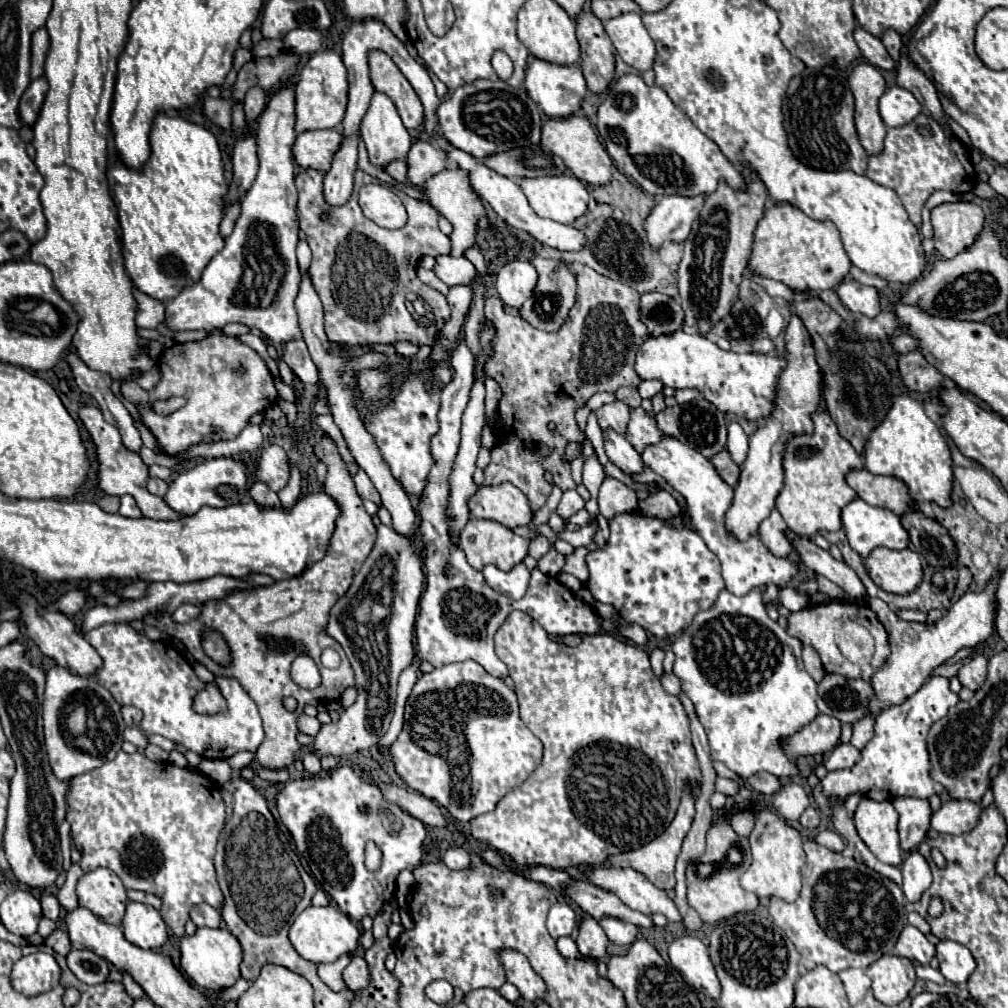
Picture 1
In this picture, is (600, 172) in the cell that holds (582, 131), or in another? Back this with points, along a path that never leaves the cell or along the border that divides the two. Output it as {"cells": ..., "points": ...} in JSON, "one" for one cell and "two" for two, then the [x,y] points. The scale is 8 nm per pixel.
{"cells":"one","points":[[589,150]]}

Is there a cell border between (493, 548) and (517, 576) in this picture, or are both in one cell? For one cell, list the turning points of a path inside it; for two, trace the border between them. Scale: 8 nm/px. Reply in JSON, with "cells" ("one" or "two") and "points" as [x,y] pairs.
{"cells":"two","points":[[481,571],[485,566],[488,565],[496,566],[497,568],[499,568],[499,570],[509,571],[513,566],[522,563]]}

